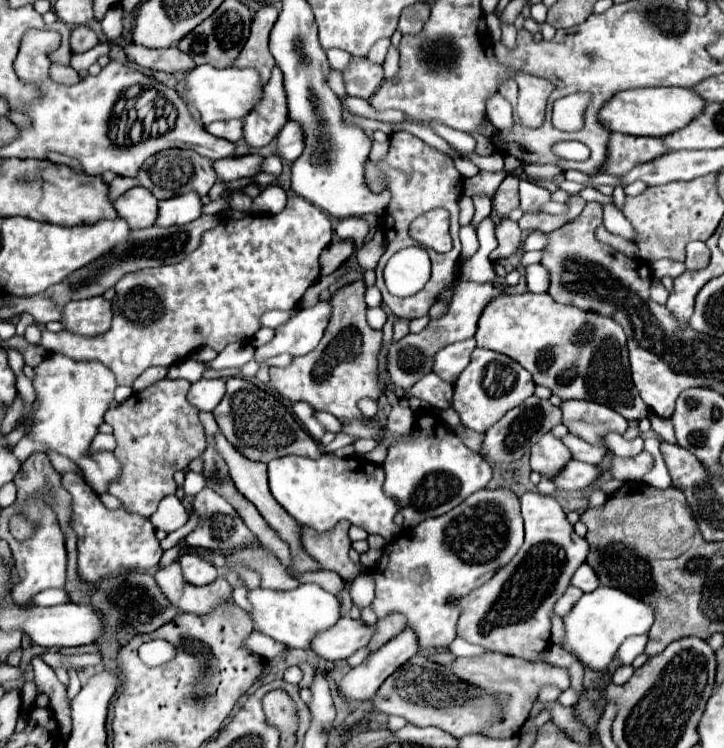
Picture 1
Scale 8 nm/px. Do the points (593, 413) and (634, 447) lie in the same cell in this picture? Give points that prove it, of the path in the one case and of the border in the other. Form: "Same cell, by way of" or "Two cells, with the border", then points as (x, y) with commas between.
Two cells, with the border (606, 444), (603, 439), (603, 435), (605, 433), (617, 432), (618, 434), (623, 434)

